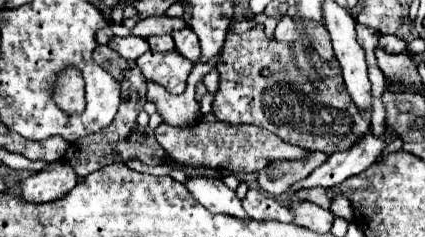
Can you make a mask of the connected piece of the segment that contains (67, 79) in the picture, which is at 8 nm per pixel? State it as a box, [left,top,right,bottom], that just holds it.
[53,69,85,113]

